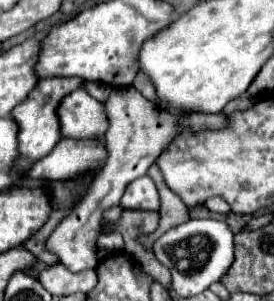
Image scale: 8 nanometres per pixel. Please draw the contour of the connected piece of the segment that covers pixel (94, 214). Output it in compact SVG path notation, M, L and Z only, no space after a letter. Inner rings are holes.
M134 87L114 89L110 93L110 99L104 103L106 115L108 115L108 131L104 133L104 147L108 151L106 163L100 169L100 173L94 177L88 193L76 203L76 207L70 209L68 217L64 217L52 235L46 241L46 249L58 255L60 263L66 265L70 271L84 271L94 269L98 265L96 257L96 239L102 231L102 219L104 211L118 205L120 197L126 189L126 185L150 169L150 165L158 159L158 155L178 137L182 131L204 131L204 129L222 129L228 123L228 117L224 113L216 115L172 115L152 105L146 97L142 97Z

